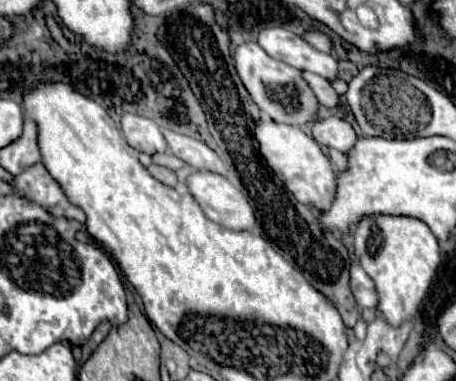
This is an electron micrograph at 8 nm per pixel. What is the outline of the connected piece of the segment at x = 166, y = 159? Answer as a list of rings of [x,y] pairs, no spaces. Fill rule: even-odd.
[[[157,153],[157,155],[153,157],[153,163],[155,163],[155,165],[169,167],[169,169],[173,169],[173,171],[177,171],[179,167],[183,167],[183,165],[185,165],[181,159],[177,159],[177,157],[175,157],[175,155],[171,155],[171,153]]]

